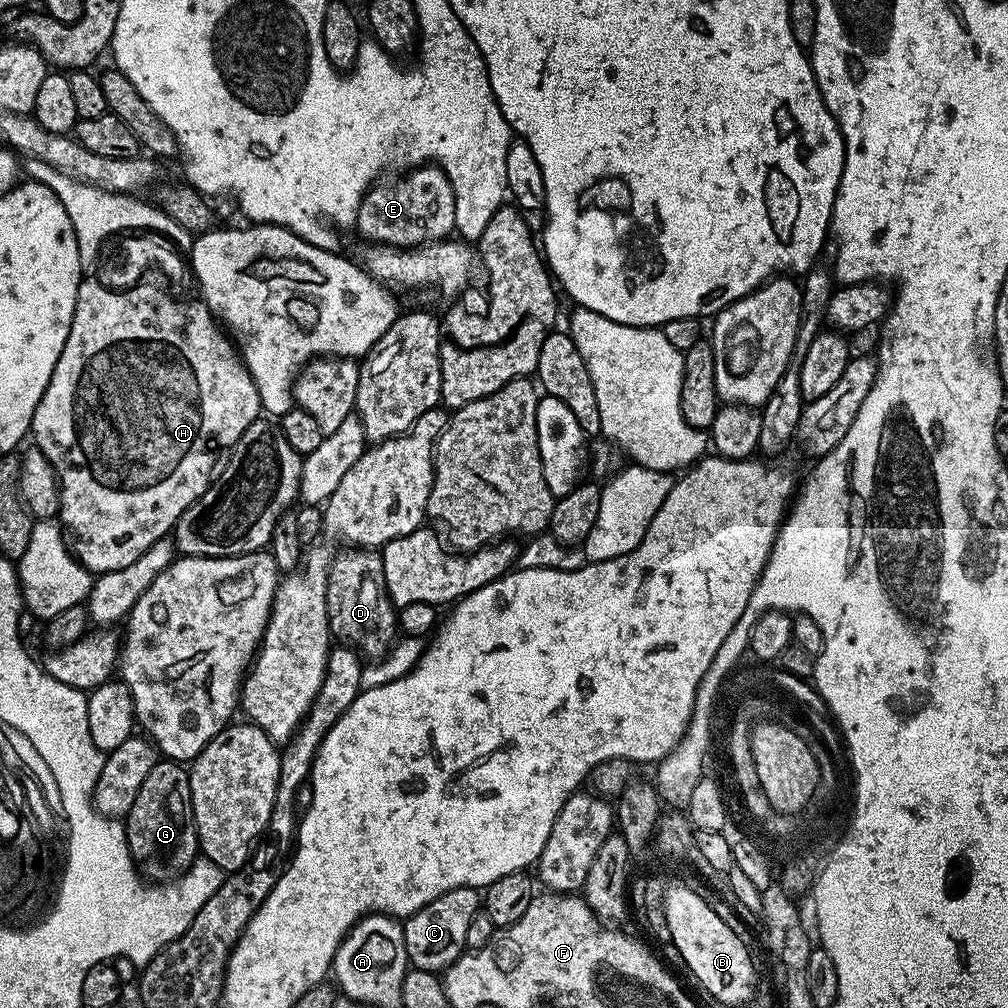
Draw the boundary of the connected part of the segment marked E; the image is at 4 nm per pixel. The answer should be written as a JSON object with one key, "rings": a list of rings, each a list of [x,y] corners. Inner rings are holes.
{"rings":[[[416,166],[405,171],[401,176],[404,177],[394,181],[393,184],[373,183],[356,211],[355,231],[360,231],[365,236],[365,241],[389,244],[395,248],[415,248],[417,244],[430,244],[434,240],[449,239],[456,232],[454,222],[456,199],[448,181],[448,175],[435,166]]]}

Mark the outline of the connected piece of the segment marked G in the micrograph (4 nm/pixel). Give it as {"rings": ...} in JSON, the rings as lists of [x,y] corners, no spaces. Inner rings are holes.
{"rings":[[[157,759],[154,770],[146,774],[146,782],[142,782],[138,798],[134,798],[134,806],[130,806],[123,821],[132,861],[149,881],[175,881],[198,858],[200,843],[196,837],[188,773],[189,769],[183,763]]]}

